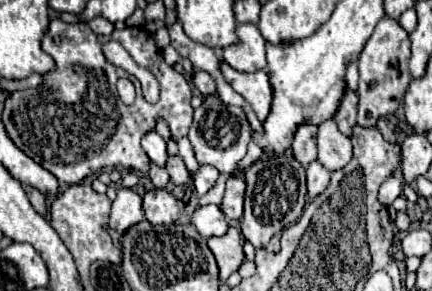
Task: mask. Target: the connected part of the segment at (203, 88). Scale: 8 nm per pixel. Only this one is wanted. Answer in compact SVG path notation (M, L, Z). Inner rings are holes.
M194 69L194 73L192 73L192 83L198 87L198 91L200 91L202 95L212 95L212 93L216 93L216 83L214 83L214 79L212 79L208 73L200 71L200 69Z

